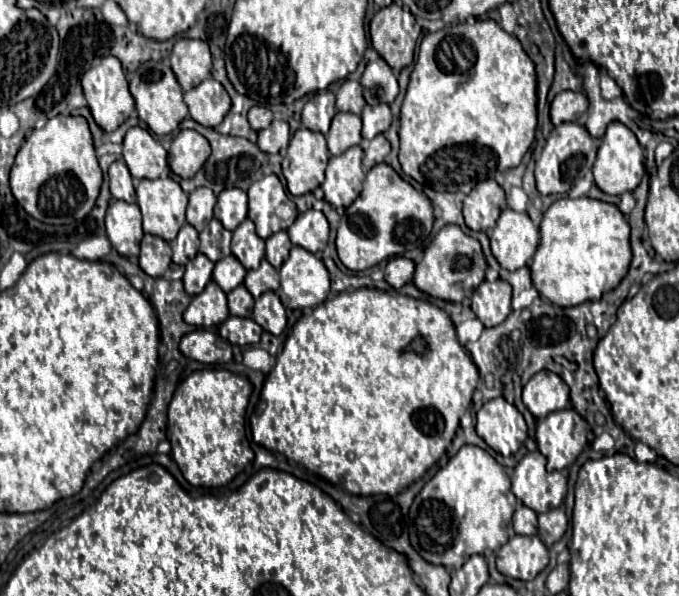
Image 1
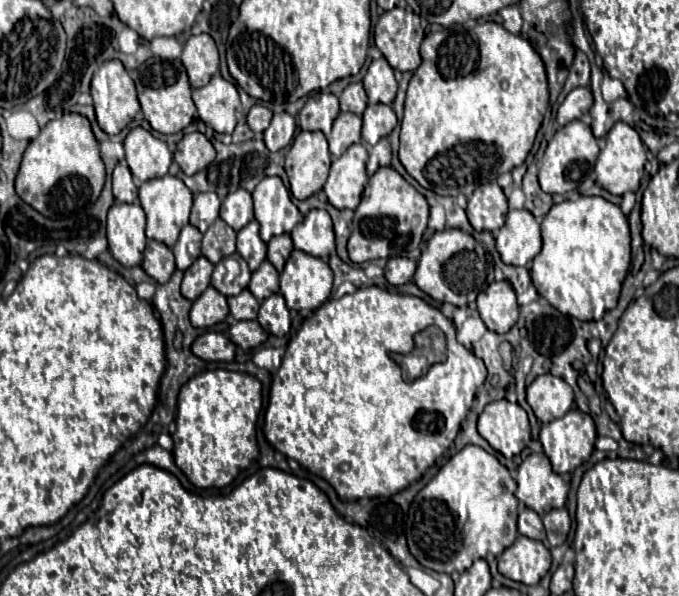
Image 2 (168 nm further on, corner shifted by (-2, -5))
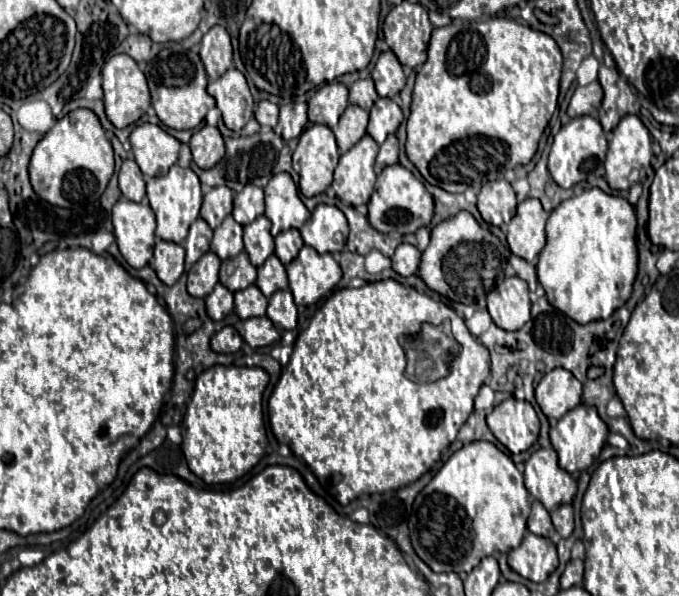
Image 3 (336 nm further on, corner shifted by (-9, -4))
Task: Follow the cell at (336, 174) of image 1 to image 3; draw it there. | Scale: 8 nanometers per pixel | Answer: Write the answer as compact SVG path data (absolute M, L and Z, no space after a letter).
M365 135L357 145L339 157L339 165L333 177L333 189L337 197L347 205L363 205L369 201L375 185L375 157L379 145Z

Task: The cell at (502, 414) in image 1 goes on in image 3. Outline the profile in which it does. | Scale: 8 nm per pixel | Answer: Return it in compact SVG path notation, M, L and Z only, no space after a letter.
M505 399L489 415L487 425L491 433L511 453L527 451L539 437L540 421L529 401Z

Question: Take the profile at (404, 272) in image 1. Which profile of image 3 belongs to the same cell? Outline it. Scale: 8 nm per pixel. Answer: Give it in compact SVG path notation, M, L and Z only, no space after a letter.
M401 243L395 251L395 255L391 257L393 261L393 271L399 273L401 277L411 277L417 273L419 263L421 263L421 253L409 245L409 243Z

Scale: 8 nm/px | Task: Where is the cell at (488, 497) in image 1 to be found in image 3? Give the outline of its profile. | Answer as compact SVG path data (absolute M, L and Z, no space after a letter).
M473 441L455 451L431 483L417 495L413 513L409 517L411 543L415 553L437 573L469 573L483 557L495 551L507 553L523 541L527 531L527 517L531 511L529 493L523 485L523 473L517 471L513 461L489 441Z

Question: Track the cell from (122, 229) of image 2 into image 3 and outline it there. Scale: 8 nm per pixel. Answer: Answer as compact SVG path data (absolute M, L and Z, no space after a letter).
M119 199L113 207L113 227L123 259L135 269L149 265L155 245L155 215L149 203Z

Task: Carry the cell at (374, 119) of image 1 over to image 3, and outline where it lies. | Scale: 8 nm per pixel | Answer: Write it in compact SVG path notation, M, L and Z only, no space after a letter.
M377 99L371 107L371 119L367 133L381 145L387 135L395 133L403 121L403 111L391 99Z

